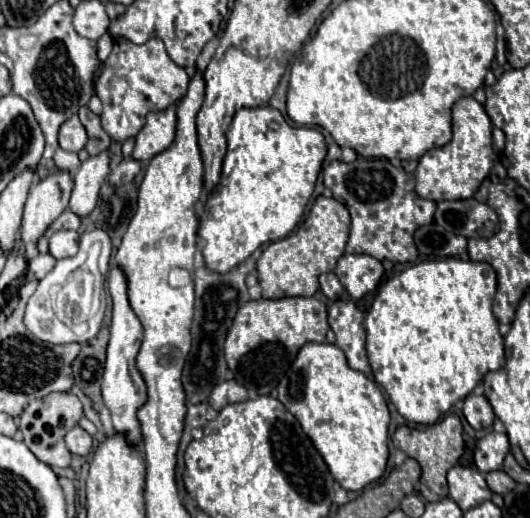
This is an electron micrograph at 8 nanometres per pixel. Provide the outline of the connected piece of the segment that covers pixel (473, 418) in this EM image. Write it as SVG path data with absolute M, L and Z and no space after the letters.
M469 394L463 402L463 414L467 418L467 422L475 428L475 430L485 430L491 428L495 414L493 408L489 404L489 400L485 396L477 396L477 394Z

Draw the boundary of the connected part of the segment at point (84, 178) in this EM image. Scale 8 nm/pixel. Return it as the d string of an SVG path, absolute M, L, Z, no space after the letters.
M101 152L97 156L89 156L79 172L73 176L75 178L75 186L73 186L73 194L69 198L69 210L73 214L77 214L79 218L85 218L93 212L95 204L97 204L97 194L99 188L105 184L107 176L109 176L109 152Z

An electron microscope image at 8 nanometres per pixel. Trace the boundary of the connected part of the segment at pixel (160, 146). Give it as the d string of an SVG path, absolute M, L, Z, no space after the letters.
M171 106L163 112L147 114L147 122L135 138L135 150L133 150L131 158L149 162L155 154L169 148L169 144L175 138L175 124L177 124L175 106Z

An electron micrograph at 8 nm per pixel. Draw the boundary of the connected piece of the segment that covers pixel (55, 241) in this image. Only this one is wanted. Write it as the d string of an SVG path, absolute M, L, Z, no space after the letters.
M59 230L49 240L49 252L57 260L75 256L77 250L79 250L79 234L75 230Z

